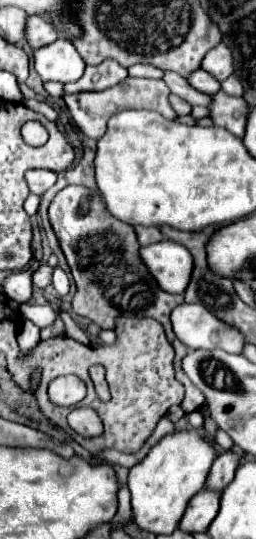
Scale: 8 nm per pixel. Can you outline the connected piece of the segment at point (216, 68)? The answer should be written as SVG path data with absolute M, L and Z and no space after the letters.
M220 43L216 45L202 61L202 69L206 69L210 75L214 75L218 81L224 81L226 77L230 77L234 73L234 65L232 65L232 51Z

